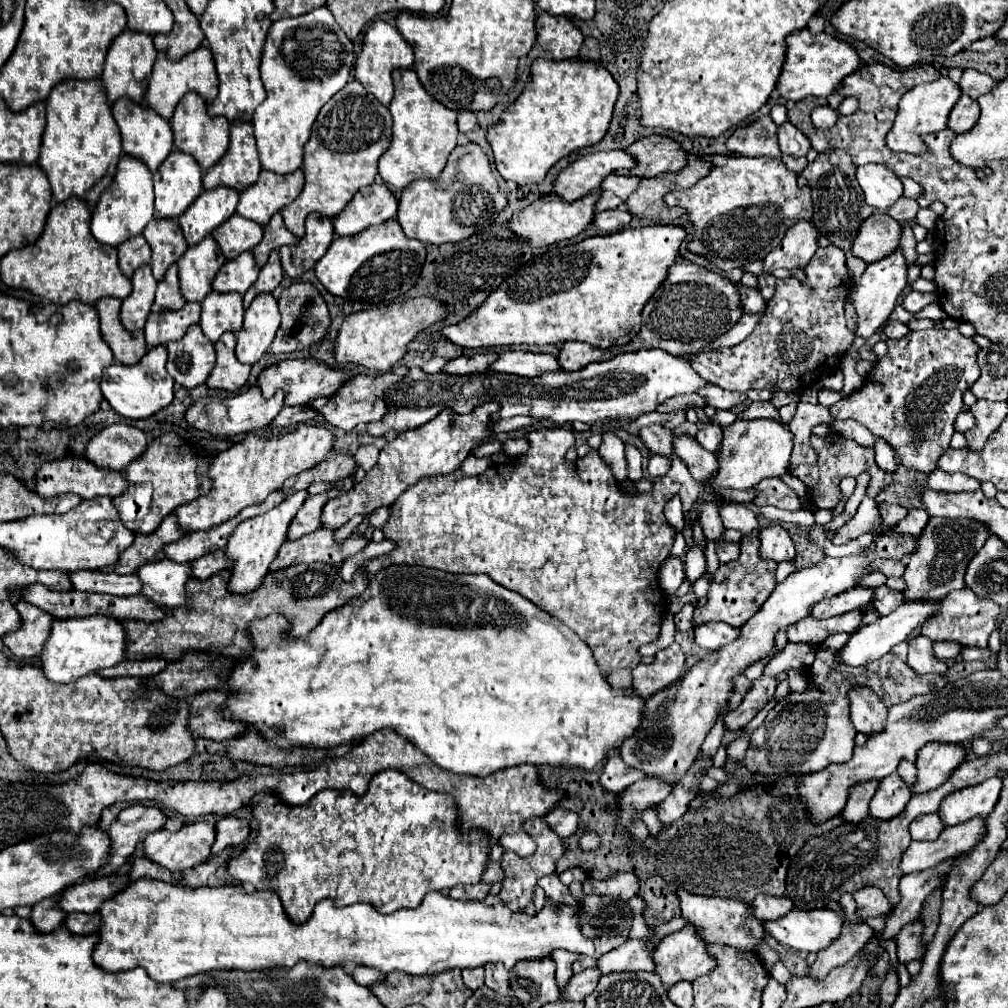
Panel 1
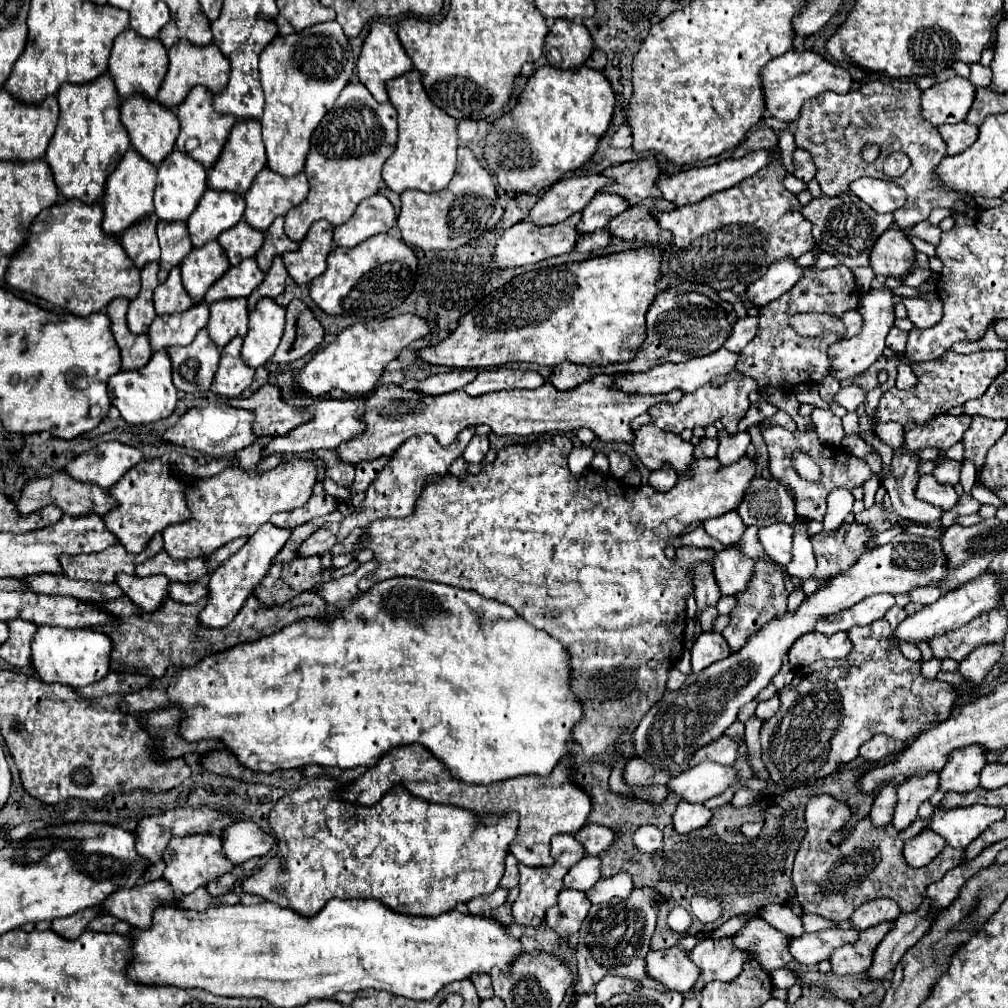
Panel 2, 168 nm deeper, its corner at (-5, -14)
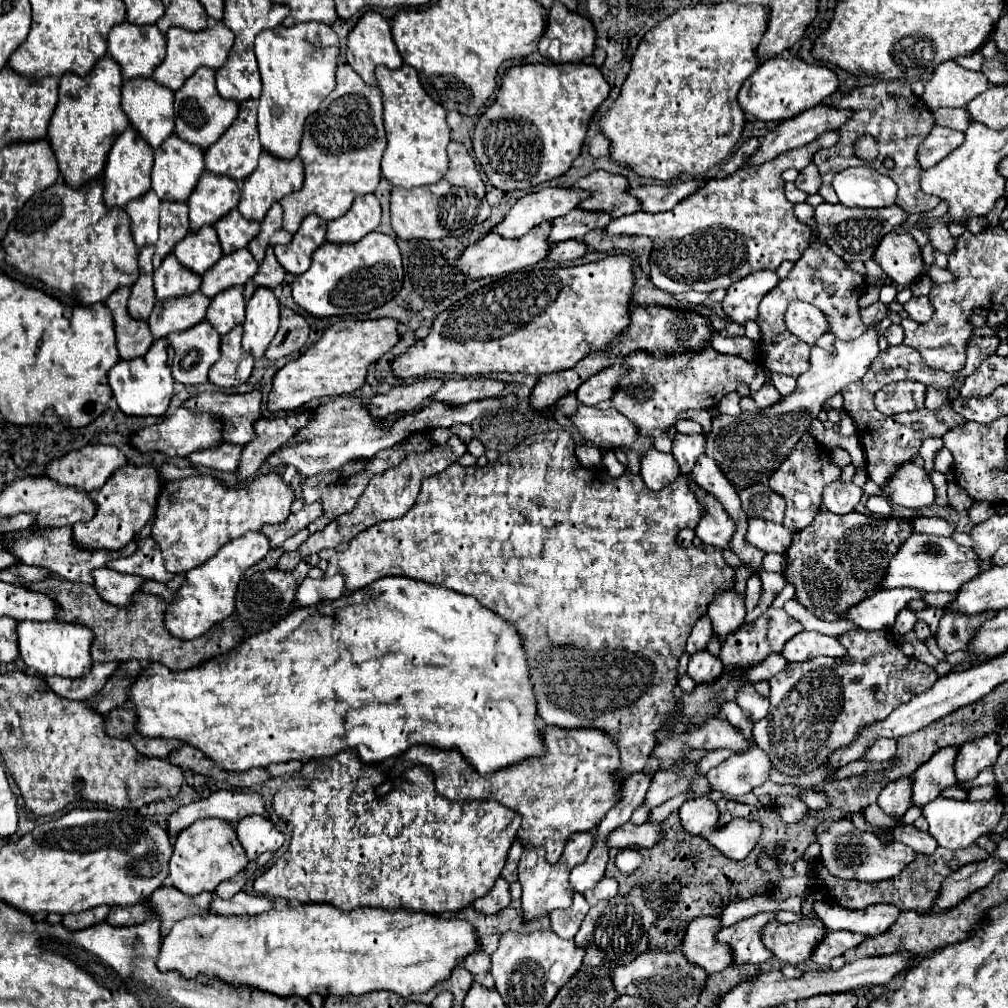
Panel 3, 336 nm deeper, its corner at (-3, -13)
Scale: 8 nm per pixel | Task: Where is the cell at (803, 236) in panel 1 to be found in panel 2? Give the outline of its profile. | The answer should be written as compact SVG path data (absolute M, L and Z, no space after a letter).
M782 259L780 263L772 263L766 275L746 287L748 301L754 307L764 307L766 303L778 299L782 293L790 291L800 277L802 269L796 265L794 259Z

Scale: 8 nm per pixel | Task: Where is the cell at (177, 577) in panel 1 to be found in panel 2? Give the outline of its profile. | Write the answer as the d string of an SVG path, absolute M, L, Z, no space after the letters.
M116 573L116 585L142 611L156 611L156 607L160 607L160 599L168 597L166 593L168 579L164 579L164 575L134 577Z

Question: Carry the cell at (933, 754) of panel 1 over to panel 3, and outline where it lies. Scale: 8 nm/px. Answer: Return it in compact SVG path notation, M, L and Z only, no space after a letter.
M984 734L982 738L974 738L974 742L966 742L966 746L958 748L958 756L954 762L954 772L958 782L974 780L984 768L992 766L1000 754L998 734Z

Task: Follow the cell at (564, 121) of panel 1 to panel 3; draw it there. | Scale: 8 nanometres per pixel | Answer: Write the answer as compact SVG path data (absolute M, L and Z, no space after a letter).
M542 62L510 68L502 78L496 102L480 116L472 136L474 154L490 184L502 192L528 190L566 174L570 164L580 156L588 132L588 122L600 108L600 104L608 98L608 92L608 82L604 80L602 72L592 64Z

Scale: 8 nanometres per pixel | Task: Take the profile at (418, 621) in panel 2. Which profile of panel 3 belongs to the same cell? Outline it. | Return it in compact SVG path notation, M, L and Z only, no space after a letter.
M386 576L380 578L366 588L346 594L334 602L322 602L318 606L294 608L290 616L276 624L268 632L248 636L238 648L210 658L190 670L172 672L162 664L152 664L142 672L142 676L130 686L130 702L138 716L138 730L150 738L176 738L184 744L190 744L204 752L210 760L214 760L220 768L228 772L246 772L252 768L268 768L270 764L302 760L308 762L312 758L336 756L342 750L354 748L358 758L364 764L378 764L388 758L400 756L414 744L426 744L440 750L458 750L480 776L492 774L496 770L514 766L524 762L526 758L538 758L544 754L544 732L538 728L538 704L534 698L534 686L530 686L530 668L526 662L524 638L514 630L512 622L502 620L502 616L494 614L490 608L478 604L474 596L464 596L454 590L448 590L438 584L426 584L404 576Z

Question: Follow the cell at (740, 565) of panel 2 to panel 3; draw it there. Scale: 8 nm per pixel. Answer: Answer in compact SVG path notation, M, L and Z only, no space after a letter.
M736 588L718 590L718 594L714 594L714 602L708 606L708 616L712 620L714 632L720 634L720 640L724 640L744 622L744 594L740 594Z

